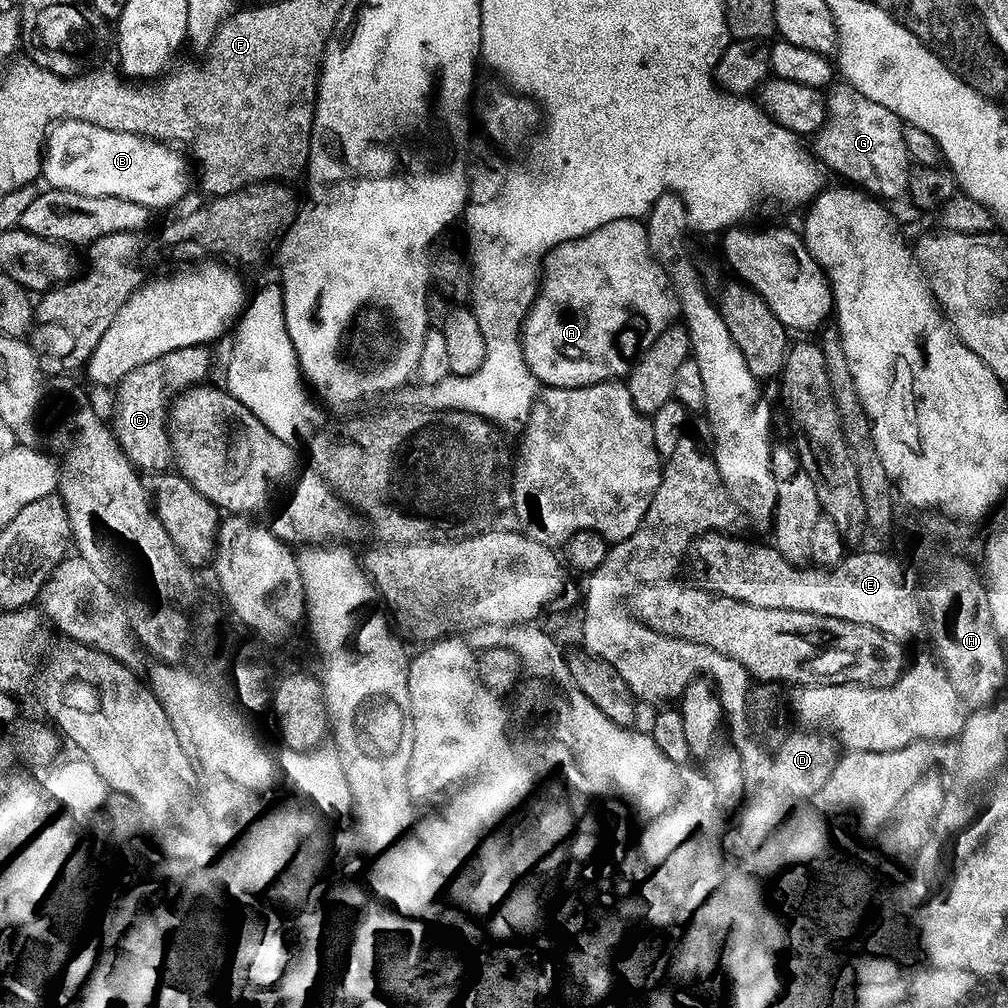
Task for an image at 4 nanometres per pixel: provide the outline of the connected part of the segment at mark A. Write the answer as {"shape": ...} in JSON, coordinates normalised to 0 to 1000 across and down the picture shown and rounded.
{"shape":[[[605,216],[593,228],[555,242],[541,254],[532,297],[516,323],[517,350],[533,378],[546,385],[563,385],[565,378],[615,375],[624,368],[641,338],[664,323],[666,313],[669,313],[667,287],[659,264],[648,249],[642,221],[635,216]]]}

